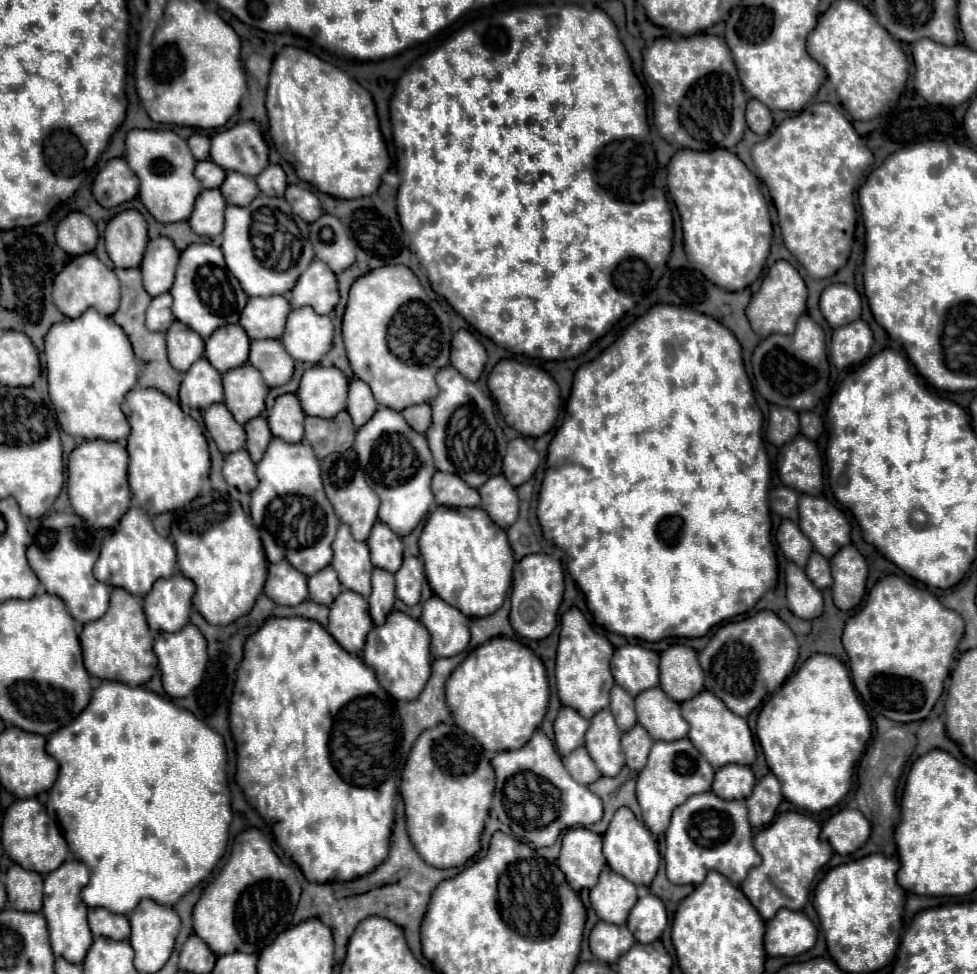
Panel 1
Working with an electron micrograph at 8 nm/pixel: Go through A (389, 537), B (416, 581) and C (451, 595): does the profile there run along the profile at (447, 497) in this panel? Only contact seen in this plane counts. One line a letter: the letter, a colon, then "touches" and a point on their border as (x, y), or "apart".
A: apart
B: apart
C: touches (456, 508)

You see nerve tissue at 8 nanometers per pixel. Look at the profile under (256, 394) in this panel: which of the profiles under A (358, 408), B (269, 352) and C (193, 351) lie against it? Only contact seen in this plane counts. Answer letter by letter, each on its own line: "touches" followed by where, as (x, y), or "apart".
A: apart
B: touches (260, 374)
C: apart

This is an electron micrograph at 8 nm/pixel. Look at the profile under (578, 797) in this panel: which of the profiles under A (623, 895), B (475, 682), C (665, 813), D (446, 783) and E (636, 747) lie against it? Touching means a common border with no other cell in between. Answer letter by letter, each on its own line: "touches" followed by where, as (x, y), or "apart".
A: apart
B: touches (516, 749)
C: apart
D: touches (494, 785)
E: apart

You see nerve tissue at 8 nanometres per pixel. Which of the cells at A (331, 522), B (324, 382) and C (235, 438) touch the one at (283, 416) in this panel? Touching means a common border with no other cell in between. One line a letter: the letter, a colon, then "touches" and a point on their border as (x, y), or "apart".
A: touches (287, 441)
B: touches (300, 404)
C: apart

